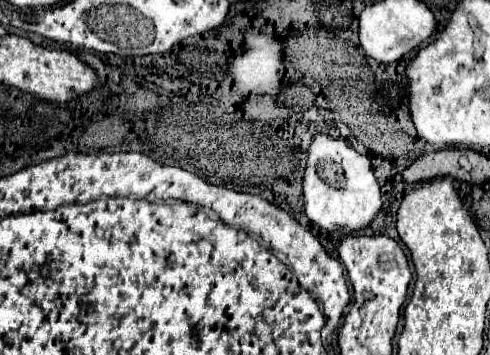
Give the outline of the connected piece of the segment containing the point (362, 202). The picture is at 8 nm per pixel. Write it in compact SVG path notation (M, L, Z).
M317 135L309 147L307 169L303 177L303 197L305 215L311 223L319 225L327 233L361 233L383 209L381 189L367 155L361 155L347 143L327 135Z

